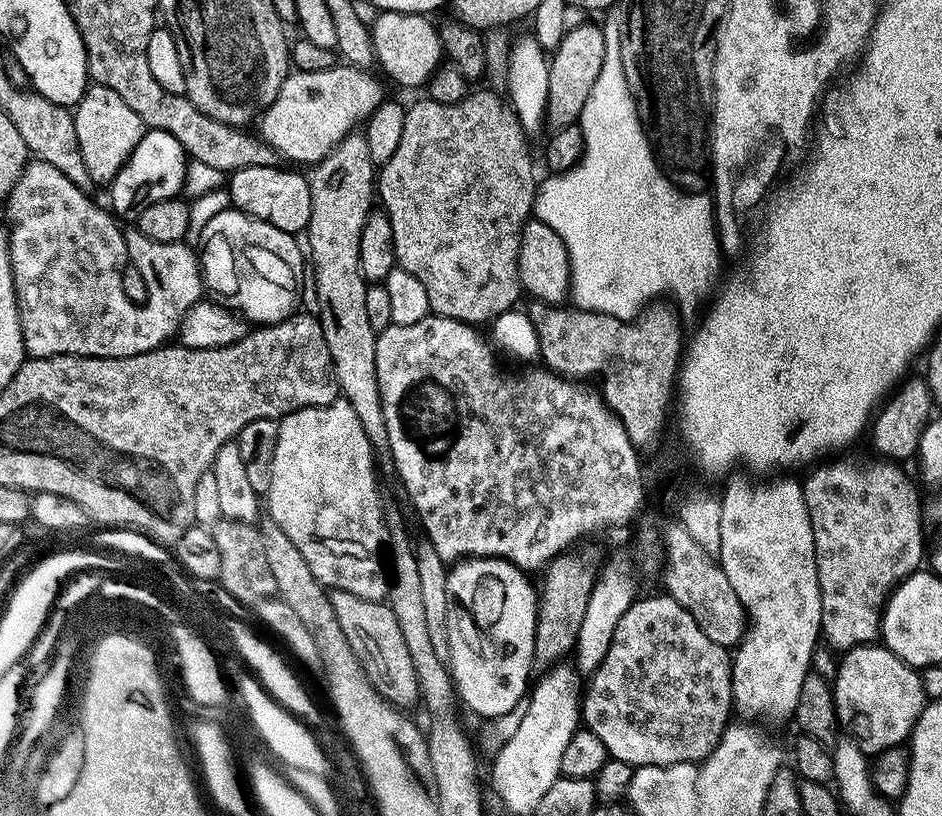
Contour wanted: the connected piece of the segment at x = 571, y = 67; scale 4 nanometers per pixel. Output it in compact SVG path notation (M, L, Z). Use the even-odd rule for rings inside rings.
M580 24L569 27L564 33L562 42L551 53L548 60L548 101L544 118L549 129L570 126L579 121L590 90L598 82L602 62L606 58L606 33L596 24Z

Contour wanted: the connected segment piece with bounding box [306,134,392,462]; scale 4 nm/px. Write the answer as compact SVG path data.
M350 134L339 146L320 159L307 173L310 186L310 222L306 229L310 264L316 267L316 304L319 309L320 325L330 349L336 383L341 395L354 406L354 412L362 424L366 438L371 443L375 457L389 461L392 457L389 434L385 424L385 414L381 408L380 387L377 380L377 335L372 327L366 307L368 284L360 273L360 239L362 226L368 213L374 208L374 189L378 184L378 172L370 158L370 149L366 146L363 134Z

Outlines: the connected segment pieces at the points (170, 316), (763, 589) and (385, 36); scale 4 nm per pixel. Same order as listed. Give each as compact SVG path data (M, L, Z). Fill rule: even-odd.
M29 159L24 169L20 171L20 177L16 179L12 189L8 191L6 203L8 203L8 224L12 229L6 232L8 237L8 250L10 252L10 262L12 263L12 274L14 276L14 290L16 291L16 301L18 302L18 310L20 311L20 325L22 326L22 334L24 335L24 351L29 359L48 358L58 356L82 356L82 357L133 357L134 354L146 353L152 349L161 347L165 343L167 336L172 337L177 333L181 320L184 319L194 305L201 303L203 292L206 292L206 285L202 275L202 265L198 259L197 253L191 252L187 248L187 243L177 242L167 244L166 242L154 242L154 238L146 238L146 234L142 234L139 228L129 227L128 233L123 236L117 217L111 211L99 208L89 198L89 193L85 189L74 186L74 182L70 182L70 178L66 178L66 174L62 174L62 170L58 170L54 166L50 166L50 162L45 160ZM129 263L142 272L143 287L148 287L148 301L138 306L128 297L128 292L124 289L126 277L124 268Z
M799 479L780 480L777 484L764 484L761 488L751 488L740 480L727 481L728 490L720 500L721 506L721 550L718 557L718 564L726 574L726 582L734 586L734 594L742 602L744 611L750 619L748 635L735 649L732 656L732 699L737 713L741 712L748 720L784 720L795 713L798 706L798 693L802 690L802 682L808 677L810 669L814 664L816 649L822 640L820 623L822 622L822 594L818 586L818 566L814 554L814 530L810 526L810 514L804 501L804 490Z
M381 11L377 15L376 21L370 27L372 33L372 54L375 63L380 63L380 68L396 84L401 84L404 88L423 89L428 80L432 77L432 72L436 65L441 63L442 53L440 50L440 34L437 25L431 24L427 15L418 12L389 12Z

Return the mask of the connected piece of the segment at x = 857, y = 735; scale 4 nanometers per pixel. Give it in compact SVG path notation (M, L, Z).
M875 643L849 648L841 656L844 657L841 660L839 657L834 674L839 727L852 736L868 758L875 758L888 748L903 745L911 737L916 719L924 712L926 697L920 672L888 648Z

